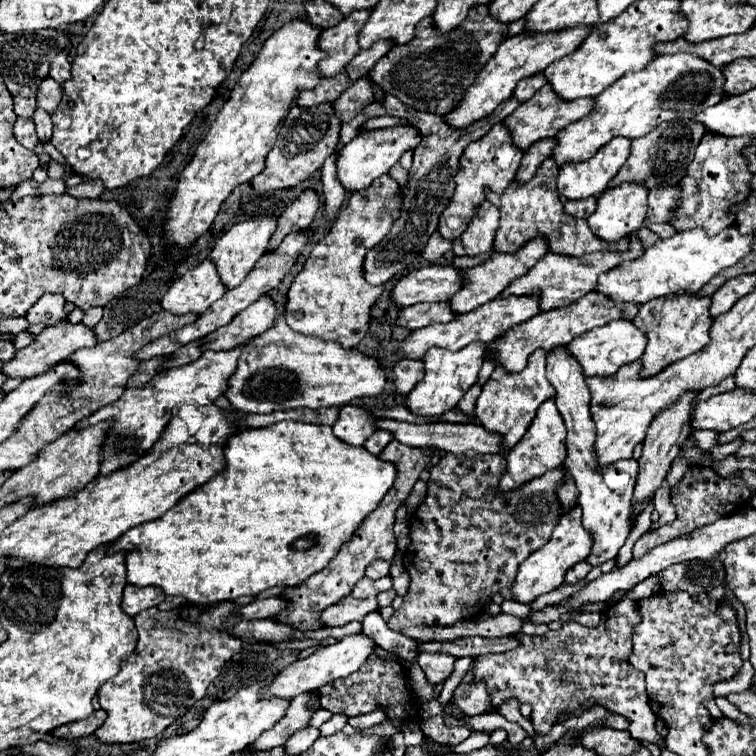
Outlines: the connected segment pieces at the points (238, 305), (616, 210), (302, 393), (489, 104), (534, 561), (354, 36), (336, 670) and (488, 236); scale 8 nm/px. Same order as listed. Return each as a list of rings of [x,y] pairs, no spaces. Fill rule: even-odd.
[[[310,230],[292,232],[288,238],[282,240],[282,244],[278,246],[278,250],[264,254],[264,256],[256,262],[256,268],[252,268],[252,272],[244,278],[244,282],[242,282],[238,288],[228,290],[228,292],[226,292],[220,300],[216,300],[216,304],[212,304],[212,308],[208,308],[208,312],[204,312],[194,324],[188,324],[188,326],[184,326],[184,328],[180,328],[180,330],[176,330],[176,332],[170,332],[170,334],[166,334],[166,336],[160,336],[160,338],[152,340],[152,342],[146,344],[144,348],[140,348],[140,352],[136,352],[136,358],[138,358],[138,360],[150,360],[150,358],[158,358],[158,356],[168,356],[168,354],[172,354],[174,350],[178,350],[180,346],[184,346],[184,344],[188,344],[188,342],[196,342],[196,340],[208,336],[210,332],[214,332],[216,328],[226,326],[228,322],[232,322],[232,318],[234,318],[238,312],[242,312],[244,308],[248,308],[252,302],[256,302],[260,296],[264,296],[264,294],[268,294],[270,290],[274,290],[274,288],[282,282],[282,278],[290,272],[290,268],[294,266],[294,262],[296,262],[296,258],[298,258],[300,250],[306,246],[306,242],[308,242],[310,236],[312,236]]]
[[[620,184],[598,196],[596,212],[588,218],[590,230],[606,240],[616,242],[628,234],[634,234],[648,210],[646,188],[642,184]]]
[[[280,316],[270,330],[244,346],[224,396],[236,410],[268,414],[290,408],[342,406],[354,398],[378,396],[384,384],[384,370],[374,358],[364,356],[356,348],[344,350],[336,342],[298,334]]]
[[[568,28],[564,32],[536,34],[536,36],[518,34],[518,36],[504,40],[504,44],[500,44],[500,48],[496,50],[496,56],[492,56],[492,60],[488,60],[488,64],[484,64],[484,72],[480,72],[480,76],[476,78],[476,84],[472,84],[472,88],[468,88],[468,92],[464,94],[464,100],[460,100],[456,110],[444,114],[442,118],[452,128],[458,128],[458,130],[468,128],[472,122],[492,114],[500,102],[508,100],[508,96],[512,96],[516,84],[522,78],[534,76],[534,74],[542,72],[546,66],[550,66],[554,60],[560,60],[560,58],[568,56],[570,52],[574,52],[590,32],[592,32],[592,28]]]
[[[576,506],[572,512],[564,514],[558,522],[558,526],[554,528],[550,540],[538,548],[536,552],[532,552],[518,568],[516,580],[512,584],[512,600],[518,600],[520,604],[530,604],[534,602],[538,596],[548,594],[552,590],[556,590],[560,584],[564,584],[564,574],[580,560],[584,560],[588,556],[592,548],[592,536],[590,532],[584,530],[582,526],[582,510],[580,506]]]
[[[370,10],[352,12],[340,24],[324,30],[318,36],[318,46],[320,46],[320,50],[326,52],[326,58],[322,58],[318,64],[320,76],[324,76],[324,78],[336,76],[360,52],[358,32],[364,26],[364,22],[368,20],[368,16],[370,16]]]
[[[364,634],[344,636],[336,644],[318,648],[308,658],[294,660],[290,666],[286,666],[284,670],[280,670],[276,674],[276,678],[268,686],[262,688],[260,698],[284,698],[284,700],[292,700],[294,696],[302,694],[302,692],[312,692],[312,690],[318,690],[324,684],[332,682],[332,680],[346,678],[346,676],[350,676],[352,672],[356,672],[366,662],[366,658],[374,652],[374,648],[376,648],[376,644],[368,636],[364,636]]]
[[[488,200],[482,202],[476,216],[468,224],[468,228],[462,234],[462,244],[468,256],[478,256],[492,252],[492,242],[496,236],[500,212],[496,206],[492,206]]]

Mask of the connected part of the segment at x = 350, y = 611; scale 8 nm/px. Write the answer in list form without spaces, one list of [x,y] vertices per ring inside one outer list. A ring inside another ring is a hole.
[[[352,596],[342,598],[340,602],[332,604],[330,608],[326,608],[322,612],[322,622],[326,626],[346,626],[350,622],[362,622],[364,616],[368,612],[378,610],[378,600],[376,598],[364,598],[364,600],[356,600]]]

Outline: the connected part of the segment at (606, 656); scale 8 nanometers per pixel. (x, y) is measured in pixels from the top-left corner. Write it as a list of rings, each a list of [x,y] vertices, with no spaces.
[[[624,598],[620,604],[610,606],[606,614],[608,616],[602,616],[602,622],[596,628],[586,628],[576,622],[566,622],[562,624],[560,630],[550,630],[546,636],[516,634],[516,638],[520,640],[520,646],[516,650],[510,650],[506,654],[488,654],[476,658],[474,678],[488,684],[488,692],[492,696],[494,706],[500,706],[510,696],[518,698],[520,702],[530,702],[534,708],[530,720],[538,734],[548,734],[556,722],[556,716],[562,712],[572,712],[574,716],[580,716],[584,710],[590,710],[592,706],[604,706],[606,710],[620,714],[630,722],[628,730],[634,738],[660,744],[662,736],[654,728],[656,714],[648,706],[644,672],[632,668],[632,664],[628,662],[628,656],[632,652],[632,630],[640,622],[638,606],[634,600]]]

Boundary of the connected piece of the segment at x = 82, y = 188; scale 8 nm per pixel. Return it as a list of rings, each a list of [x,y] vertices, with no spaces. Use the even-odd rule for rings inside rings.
[[[100,180],[94,182],[80,182],[76,186],[68,186],[66,192],[70,196],[86,196],[86,198],[100,198],[100,194],[104,192],[104,186]]]

